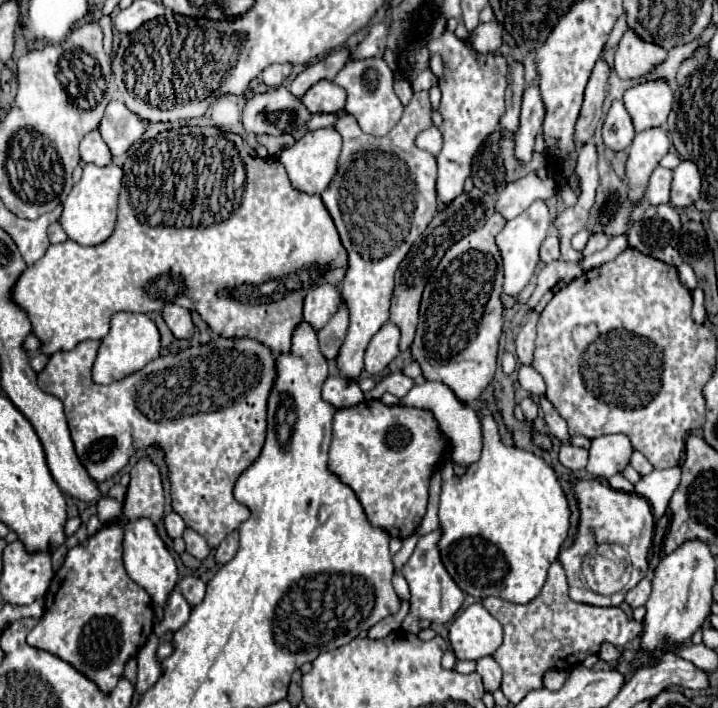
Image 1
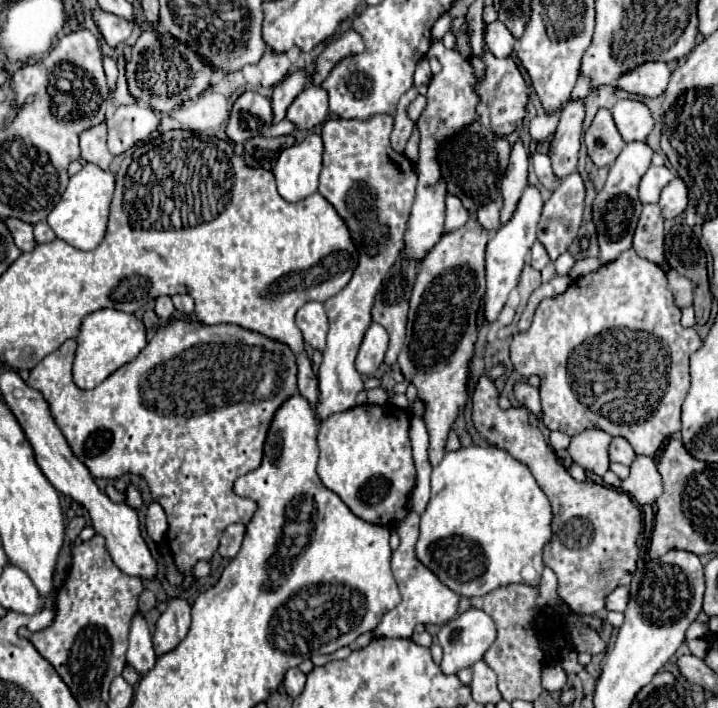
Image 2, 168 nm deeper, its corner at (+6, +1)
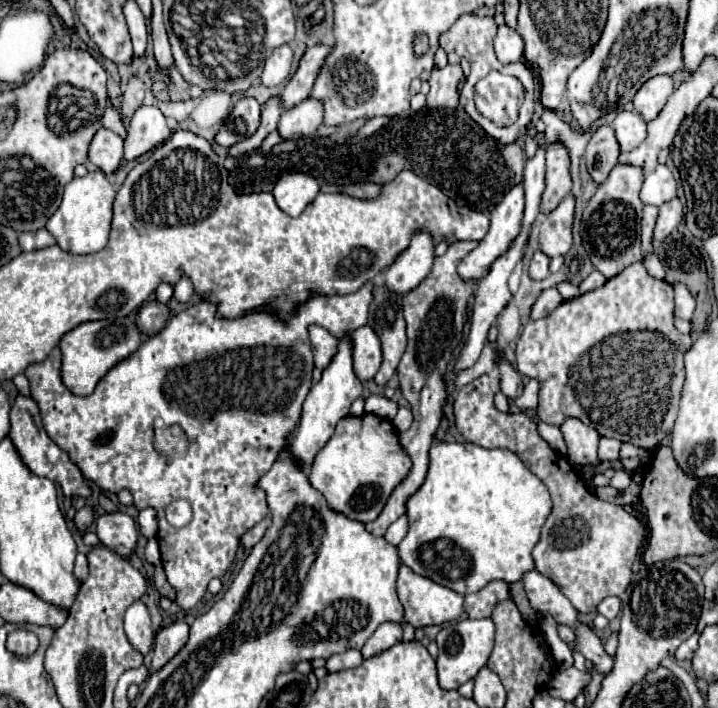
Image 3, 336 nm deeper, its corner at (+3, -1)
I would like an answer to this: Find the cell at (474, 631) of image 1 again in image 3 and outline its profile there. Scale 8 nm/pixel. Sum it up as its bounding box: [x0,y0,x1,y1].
[436,619,494,689]

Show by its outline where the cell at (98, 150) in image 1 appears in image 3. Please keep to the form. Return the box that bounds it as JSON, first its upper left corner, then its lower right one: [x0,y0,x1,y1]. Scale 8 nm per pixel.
[88,127,122,175]

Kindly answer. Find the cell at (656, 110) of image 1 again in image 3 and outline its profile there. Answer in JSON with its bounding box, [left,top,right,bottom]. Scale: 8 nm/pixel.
[612,111,646,151]

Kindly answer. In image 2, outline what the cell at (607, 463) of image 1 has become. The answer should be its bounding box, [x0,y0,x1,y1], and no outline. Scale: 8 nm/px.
[567,429,611,477]

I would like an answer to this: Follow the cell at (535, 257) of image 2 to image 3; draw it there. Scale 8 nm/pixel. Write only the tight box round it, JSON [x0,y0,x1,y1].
[530,249,550,279]

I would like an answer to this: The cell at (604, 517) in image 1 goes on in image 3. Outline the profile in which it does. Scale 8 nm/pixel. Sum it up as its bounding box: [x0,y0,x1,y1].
[454,375,646,613]

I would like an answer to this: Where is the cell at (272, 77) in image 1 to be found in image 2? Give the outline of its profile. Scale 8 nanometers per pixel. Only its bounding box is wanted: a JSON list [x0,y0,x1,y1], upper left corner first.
[257,49,289,87]

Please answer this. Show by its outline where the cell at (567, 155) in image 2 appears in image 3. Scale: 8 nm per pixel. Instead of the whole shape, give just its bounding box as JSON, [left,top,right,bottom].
[542,141,572,213]

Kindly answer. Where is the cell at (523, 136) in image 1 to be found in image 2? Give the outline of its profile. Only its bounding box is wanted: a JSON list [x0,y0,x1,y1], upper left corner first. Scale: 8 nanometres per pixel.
[501,141,527,225]

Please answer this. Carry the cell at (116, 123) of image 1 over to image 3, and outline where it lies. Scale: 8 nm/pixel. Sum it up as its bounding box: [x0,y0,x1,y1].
[124,107,170,161]

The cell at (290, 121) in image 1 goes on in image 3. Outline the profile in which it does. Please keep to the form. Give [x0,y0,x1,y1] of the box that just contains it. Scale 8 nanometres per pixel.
[216,97,260,147]

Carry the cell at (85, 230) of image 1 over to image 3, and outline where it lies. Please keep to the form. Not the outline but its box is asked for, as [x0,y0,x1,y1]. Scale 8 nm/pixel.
[46,169,116,255]

